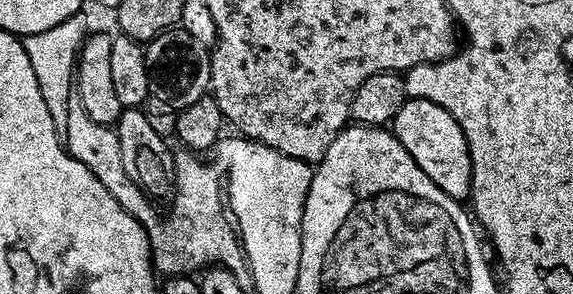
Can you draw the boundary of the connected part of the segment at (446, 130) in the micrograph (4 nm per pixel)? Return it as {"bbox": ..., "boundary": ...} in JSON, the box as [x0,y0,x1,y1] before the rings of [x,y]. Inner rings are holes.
{"bbox":[390,99,472,201],"boundary":[[[408,99],[393,117],[390,130],[399,143],[408,150],[412,160],[426,173],[430,183],[438,185],[442,193],[452,199],[464,201],[472,194],[472,162],[468,142],[454,117],[434,105],[434,101]]]}

